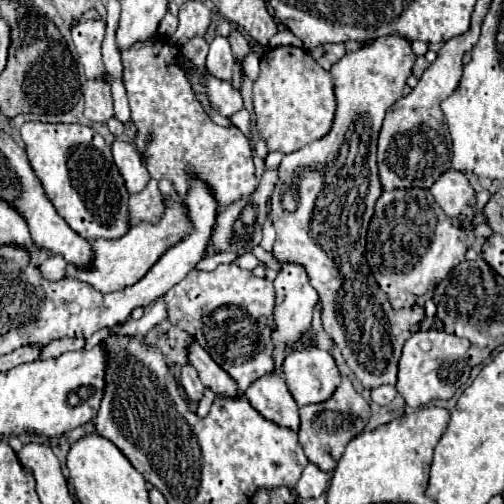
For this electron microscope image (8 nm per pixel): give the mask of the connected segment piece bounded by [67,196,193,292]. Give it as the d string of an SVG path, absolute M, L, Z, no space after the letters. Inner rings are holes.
M165 196L165 212L157 222L141 222L133 226L121 240L95 240L93 250L95 250L95 260L91 270L79 270L73 268L71 264L67 266L67 276L77 276L79 280L95 286L101 292L115 292L115 290L125 290L133 284L137 284L149 268L175 244L179 244L183 238L191 234L193 226L187 218L187 208L183 202L171 200Z

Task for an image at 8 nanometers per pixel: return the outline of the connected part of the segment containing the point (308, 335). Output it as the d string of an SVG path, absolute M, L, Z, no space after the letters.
M305 330L299 336L299 340L293 344L293 350L307 350L307 348L313 348L313 346L317 346L315 344L315 332L313 330Z

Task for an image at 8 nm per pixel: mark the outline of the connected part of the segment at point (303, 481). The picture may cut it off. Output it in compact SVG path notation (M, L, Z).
M307 464L307 468L303 470L303 474L295 486L295 492L299 498L319 498L327 490L329 482L331 482L331 474L321 472L313 464Z

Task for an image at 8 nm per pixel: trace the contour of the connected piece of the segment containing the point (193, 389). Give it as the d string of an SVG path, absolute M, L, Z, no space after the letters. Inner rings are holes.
M185 364L185 366L181 368L179 382L181 382L181 386L185 388L185 392L187 392L187 396L189 396L191 400L195 400L195 402L201 400L205 386L201 384L201 380L199 380L199 376L197 376L197 370L195 370L191 364Z

